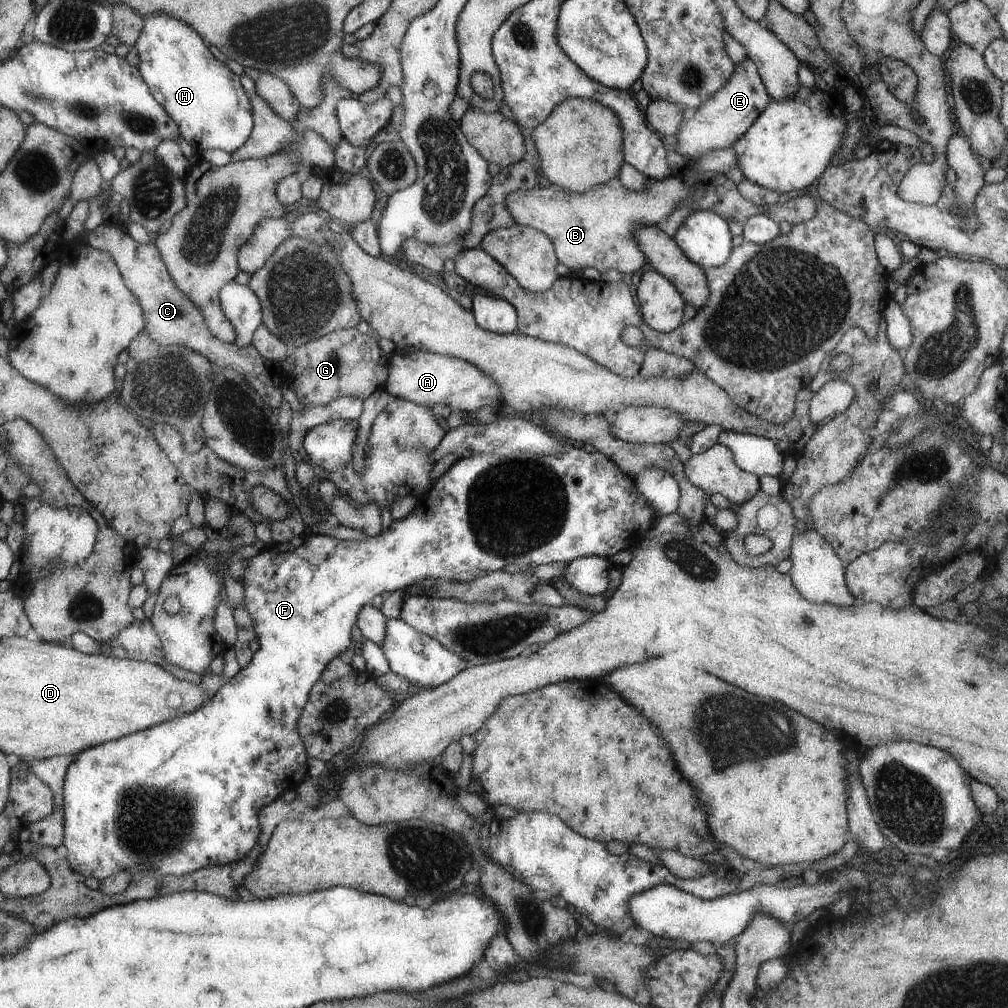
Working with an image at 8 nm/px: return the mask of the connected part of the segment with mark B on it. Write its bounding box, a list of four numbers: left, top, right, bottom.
[507,172,817,274]

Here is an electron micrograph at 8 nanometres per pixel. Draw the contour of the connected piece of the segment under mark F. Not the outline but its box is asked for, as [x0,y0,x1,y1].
[64,446,660,881]

